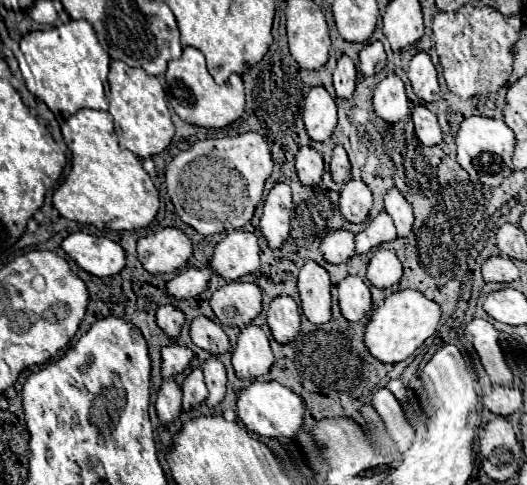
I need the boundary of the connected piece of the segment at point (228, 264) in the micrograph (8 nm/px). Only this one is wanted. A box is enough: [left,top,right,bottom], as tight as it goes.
[209,230,259,282]

